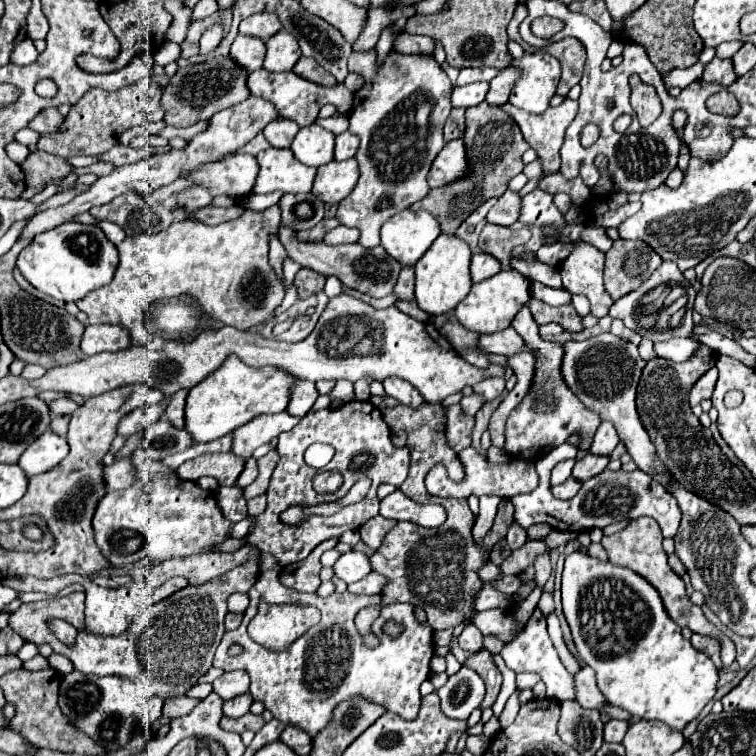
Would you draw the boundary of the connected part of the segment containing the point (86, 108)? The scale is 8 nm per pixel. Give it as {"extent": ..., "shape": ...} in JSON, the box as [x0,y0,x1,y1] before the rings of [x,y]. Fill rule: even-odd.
{"extent":[38,86,152,158],"shape":[[[126,86],[114,92],[106,92],[100,88],[90,88],[74,108],[70,108],[68,118],[62,124],[62,132],[54,136],[40,136],[38,150],[48,154],[70,158],[70,156],[94,156],[108,152],[120,138],[120,134],[136,124],[142,124],[146,116],[152,112],[150,98],[138,96],[138,86]],[[132,90],[132,92],[130,92]]]}

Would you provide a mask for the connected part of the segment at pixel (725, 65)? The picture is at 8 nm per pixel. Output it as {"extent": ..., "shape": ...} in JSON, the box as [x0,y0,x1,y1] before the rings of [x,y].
{"extent":[702,58,738,86],"shape":[[[714,58],[712,62],[708,62],[704,68],[704,74],[702,74],[702,80],[718,82],[722,86],[730,86],[736,78],[738,76],[734,72],[732,60],[722,60],[722,58]]]}

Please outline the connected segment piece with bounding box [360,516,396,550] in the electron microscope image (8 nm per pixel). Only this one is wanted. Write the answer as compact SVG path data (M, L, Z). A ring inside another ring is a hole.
M374 516L372 520L368 520L362 528L360 528L360 536L362 542L366 542L372 550L378 550L378 544L382 544L386 532L390 530L390 526L396 524L396 520L388 520L384 516Z

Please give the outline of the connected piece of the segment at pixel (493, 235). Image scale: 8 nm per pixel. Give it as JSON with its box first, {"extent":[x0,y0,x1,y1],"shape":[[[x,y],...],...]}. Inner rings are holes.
{"extent":[478,224,530,270],"shape":[[[486,224],[480,232],[480,242],[478,248],[484,252],[494,254],[500,262],[502,268],[508,270],[508,258],[512,256],[512,250],[524,242],[528,242],[530,238],[530,230],[522,228],[522,230],[510,230],[504,226],[496,226],[496,224]]]}

